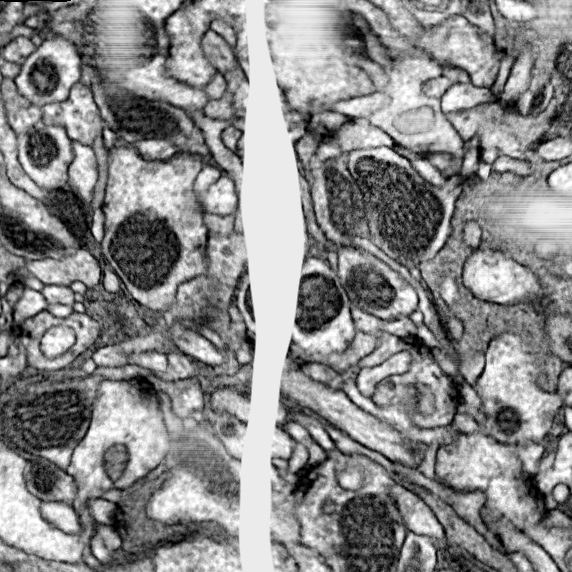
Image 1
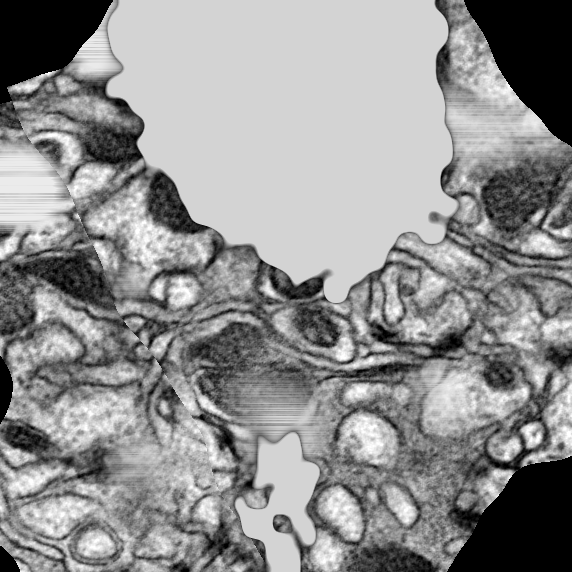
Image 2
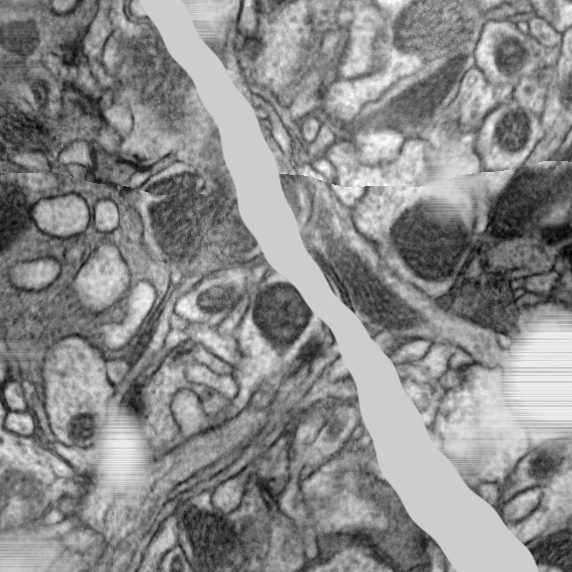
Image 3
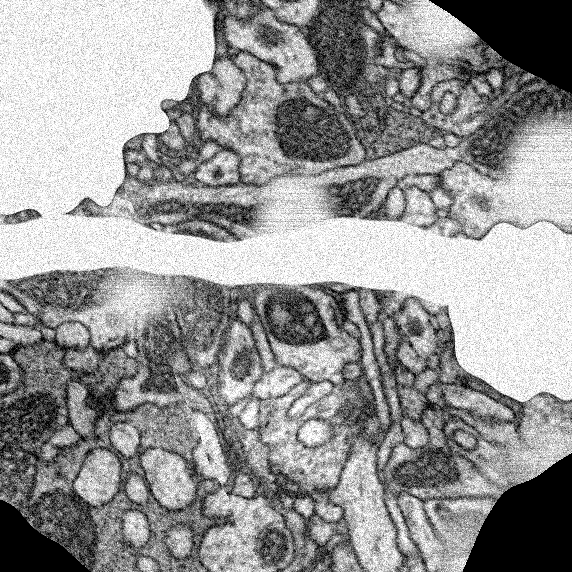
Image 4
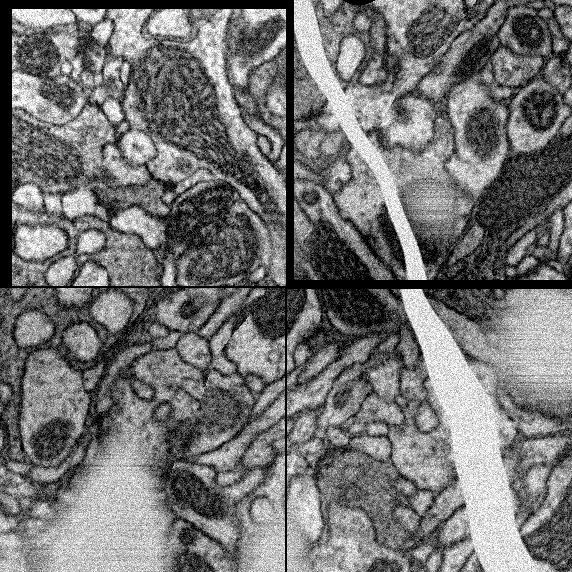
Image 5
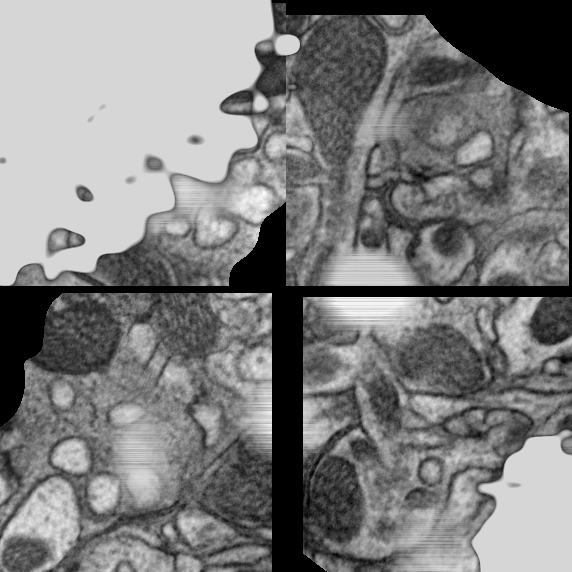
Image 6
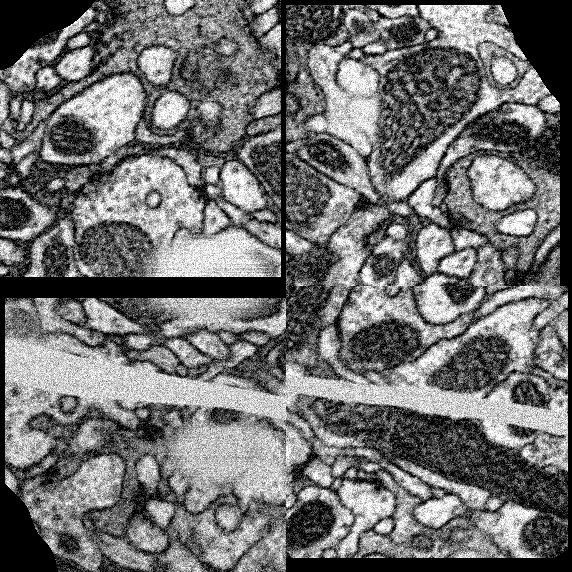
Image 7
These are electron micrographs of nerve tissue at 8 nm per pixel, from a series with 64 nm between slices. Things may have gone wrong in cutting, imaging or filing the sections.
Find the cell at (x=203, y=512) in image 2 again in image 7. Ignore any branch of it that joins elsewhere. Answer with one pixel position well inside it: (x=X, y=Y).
(x=355, y=78)

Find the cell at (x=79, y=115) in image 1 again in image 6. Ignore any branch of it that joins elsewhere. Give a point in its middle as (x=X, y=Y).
(x=553, y=265)

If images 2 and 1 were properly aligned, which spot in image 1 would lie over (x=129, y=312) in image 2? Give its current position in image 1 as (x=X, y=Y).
(x=219, y=138)

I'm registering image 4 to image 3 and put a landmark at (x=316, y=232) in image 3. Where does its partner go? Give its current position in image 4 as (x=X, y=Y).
(x=243, y=228)

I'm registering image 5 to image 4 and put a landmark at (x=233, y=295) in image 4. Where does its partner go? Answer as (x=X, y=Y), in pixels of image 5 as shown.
(x=258, y=273)

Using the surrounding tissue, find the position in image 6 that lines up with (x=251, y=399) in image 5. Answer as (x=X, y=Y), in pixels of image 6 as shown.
(x=489, y=376)

